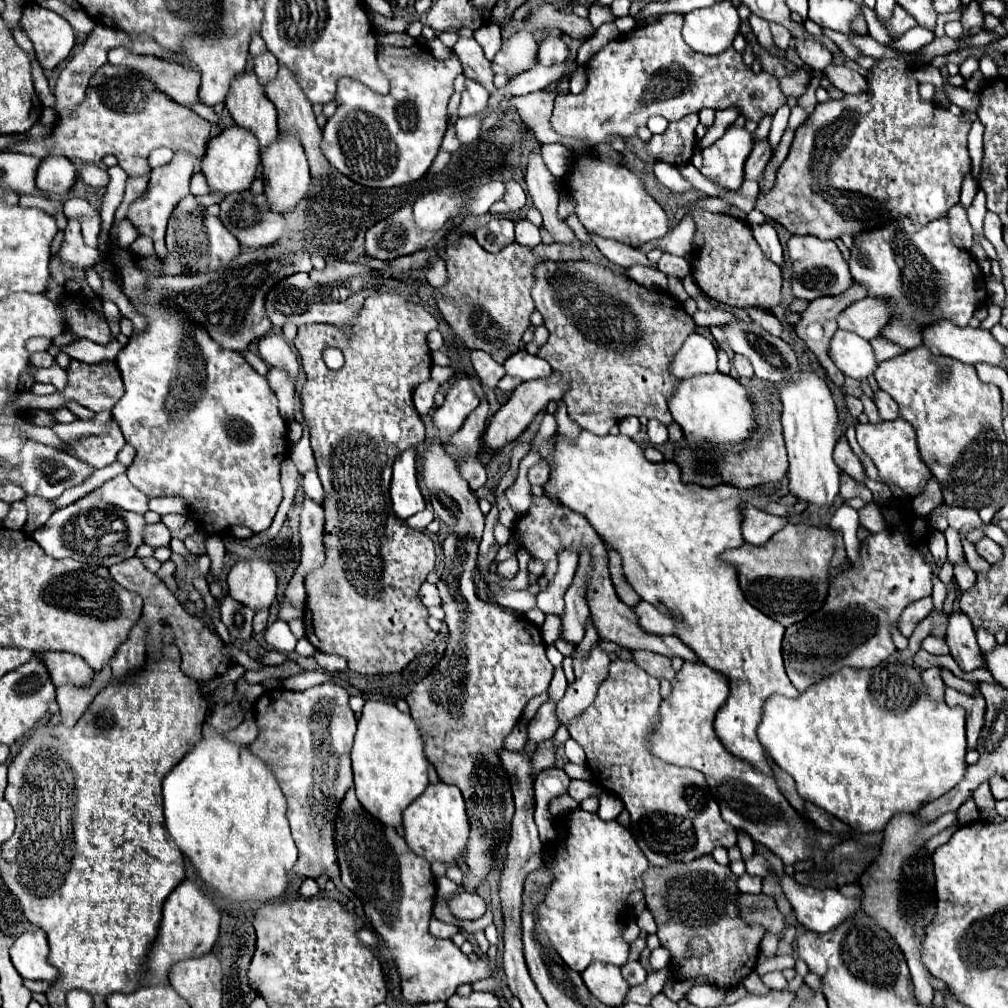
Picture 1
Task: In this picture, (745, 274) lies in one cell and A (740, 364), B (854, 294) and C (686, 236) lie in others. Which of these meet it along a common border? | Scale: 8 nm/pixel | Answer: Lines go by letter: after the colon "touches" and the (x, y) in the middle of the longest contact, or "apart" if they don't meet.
A: apart
B: apart
C: touches (694, 222)

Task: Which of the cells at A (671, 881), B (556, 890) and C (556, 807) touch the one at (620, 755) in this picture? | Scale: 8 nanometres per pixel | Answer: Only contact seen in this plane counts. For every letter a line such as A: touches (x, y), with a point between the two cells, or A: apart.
A: touches (679, 860)
B: touches (638, 846)
C: apart

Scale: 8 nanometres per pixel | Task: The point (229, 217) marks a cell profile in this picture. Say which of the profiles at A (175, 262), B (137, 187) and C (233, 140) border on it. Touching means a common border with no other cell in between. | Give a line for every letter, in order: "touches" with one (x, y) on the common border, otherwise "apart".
A: touches (230, 232)
B: apart
C: touches (237, 192)

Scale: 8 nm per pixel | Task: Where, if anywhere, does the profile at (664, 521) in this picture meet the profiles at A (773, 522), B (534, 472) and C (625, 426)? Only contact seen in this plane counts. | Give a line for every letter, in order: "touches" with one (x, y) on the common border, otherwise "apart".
A: touches (742, 521)
B: touches (548, 478)
C: touches (626, 435)

